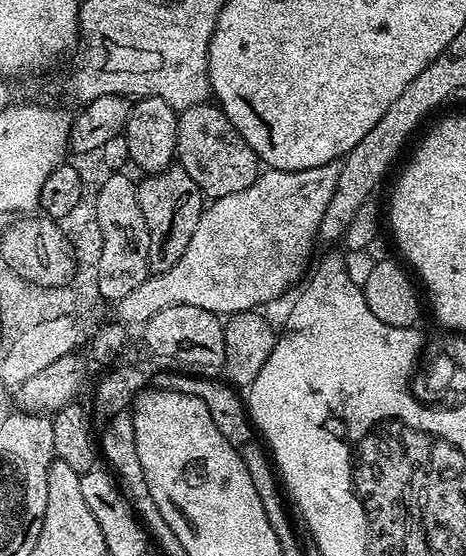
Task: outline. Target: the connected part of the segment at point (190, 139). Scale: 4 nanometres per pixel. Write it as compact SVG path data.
M204 101L181 111L176 128L176 144L177 165L182 166L184 172L192 176L192 180L196 180L207 199L232 196L232 192L244 192L244 188L248 188L258 179L258 158L252 148L248 148L244 136L240 136L236 128L232 128L228 116L217 104Z

